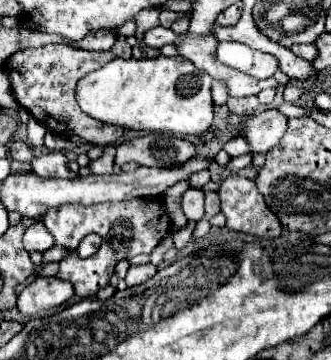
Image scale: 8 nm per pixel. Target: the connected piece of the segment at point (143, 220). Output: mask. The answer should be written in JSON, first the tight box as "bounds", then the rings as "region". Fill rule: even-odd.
{"bounds":[42,198,168,298],"region":[[[136,198],[130,202],[114,202],[114,204],[94,204],[94,206],[80,206],[80,204],[64,204],[60,208],[54,208],[46,212],[42,218],[48,232],[54,236],[54,240],[66,248],[70,248],[70,254],[60,260],[60,270],[56,278],[72,282],[78,298],[94,298],[100,288],[104,288],[110,282],[110,276],[114,274],[116,262],[122,258],[132,258],[136,254],[150,254],[156,244],[168,234],[168,212],[162,202]],[[96,232],[102,238],[102,244],[96,254],[88,258],[76,256],[76,248],[80,240],[88,234]]]}

